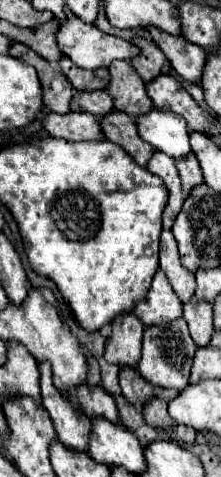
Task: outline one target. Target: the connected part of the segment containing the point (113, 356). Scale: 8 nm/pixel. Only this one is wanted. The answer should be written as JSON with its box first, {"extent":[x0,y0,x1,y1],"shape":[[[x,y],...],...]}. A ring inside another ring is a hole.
{"extent":[105,313,145,367],"shape":[[[133,313],[119,315],[111,325],[113,333],[105,345],[105,361],[119,367],[137,367],[145,325]]]}

